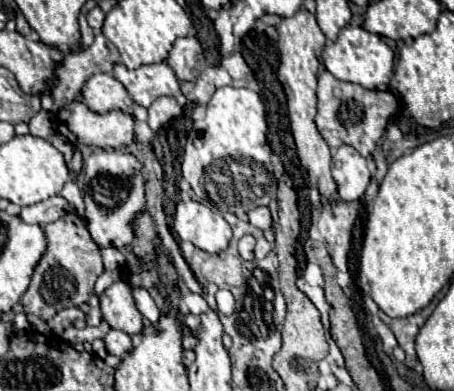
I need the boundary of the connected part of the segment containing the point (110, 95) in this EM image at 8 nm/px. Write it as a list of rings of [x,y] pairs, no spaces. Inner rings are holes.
[[[93,74],[85,82],[85,88],[81,88],[81,98],[91,112],[101,114],[111,110],[129,112],[133,106],[133,100],[129,98],[123,84],[117,82],[111,74]]]

